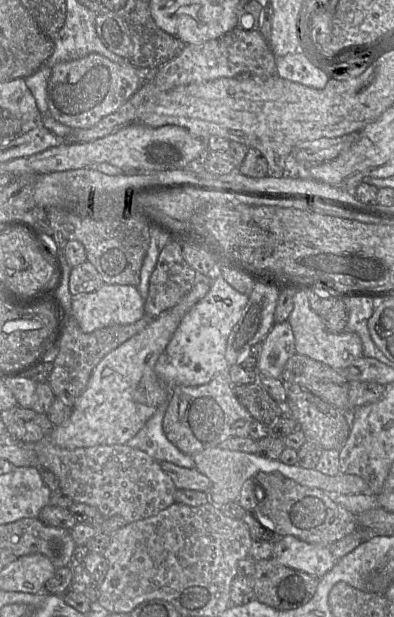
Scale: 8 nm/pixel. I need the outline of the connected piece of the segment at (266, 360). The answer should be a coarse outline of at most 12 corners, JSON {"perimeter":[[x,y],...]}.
{"perimeter":[[288,321],[275,323],[262,341],[256,369],[281,378],[295,354]]}

